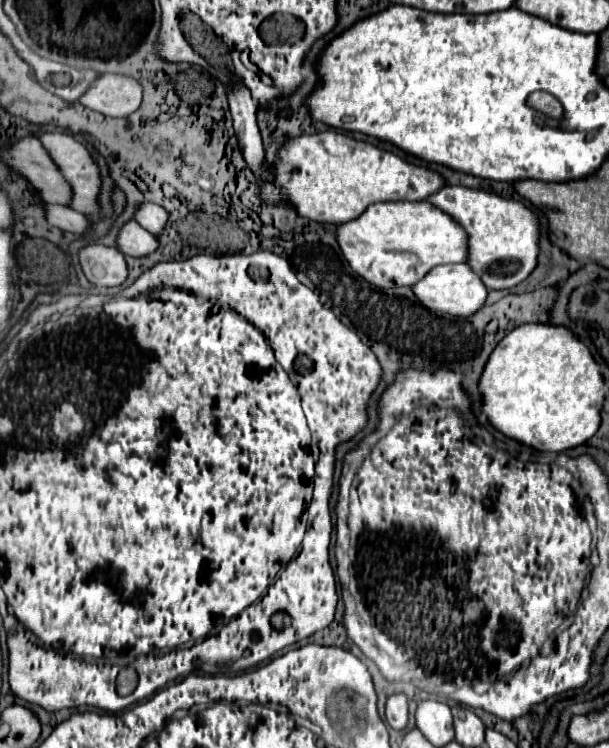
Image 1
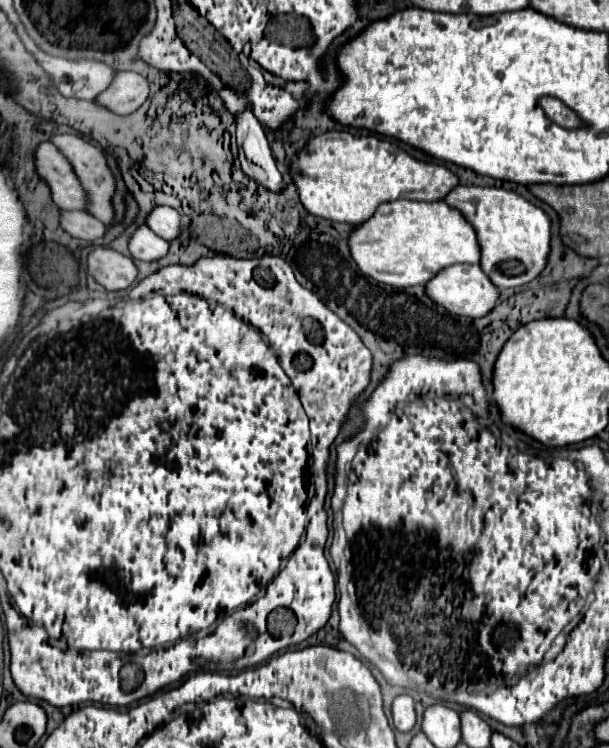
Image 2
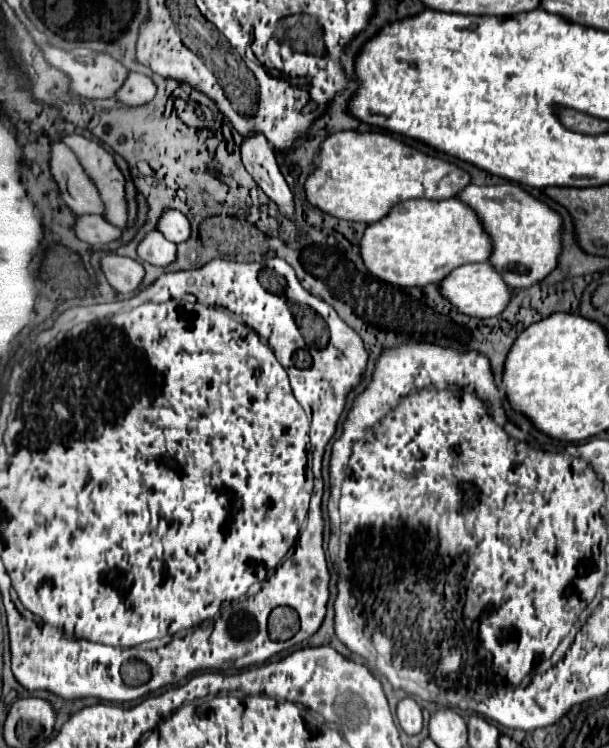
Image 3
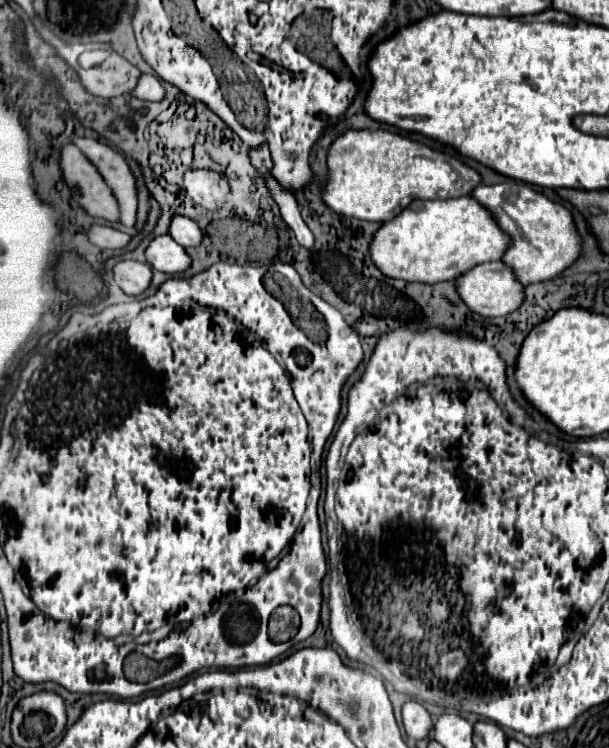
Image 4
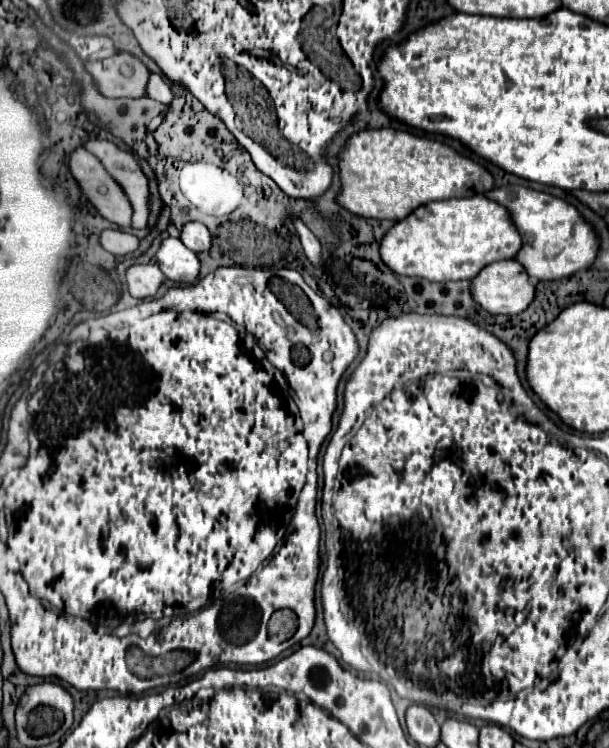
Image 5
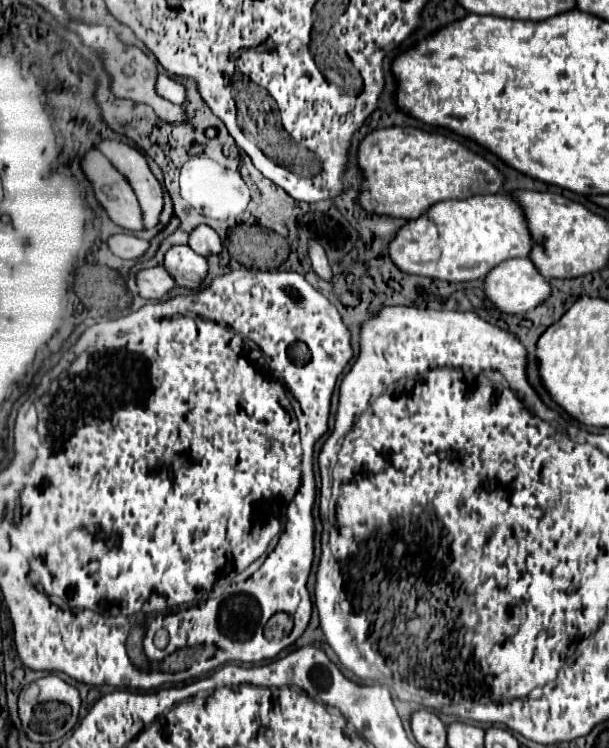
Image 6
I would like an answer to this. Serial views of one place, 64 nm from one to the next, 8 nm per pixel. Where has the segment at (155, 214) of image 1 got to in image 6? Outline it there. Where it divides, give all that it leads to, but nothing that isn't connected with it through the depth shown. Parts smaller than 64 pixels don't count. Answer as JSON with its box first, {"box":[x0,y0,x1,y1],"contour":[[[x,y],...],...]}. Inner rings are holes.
{"box":[190,226,224,256],"contour":[[[198,226],[198,228],[190,234],[190,248],[200,256],[220,256],[224,248],[224,240],[220,238],[220,234],[210,226]],[[198,228],[204,230],[198,232]]]}

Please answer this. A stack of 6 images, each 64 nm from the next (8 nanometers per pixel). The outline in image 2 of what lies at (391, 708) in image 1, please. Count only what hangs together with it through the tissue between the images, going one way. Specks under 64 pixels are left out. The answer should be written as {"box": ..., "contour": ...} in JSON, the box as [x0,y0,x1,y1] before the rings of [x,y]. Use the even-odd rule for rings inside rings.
{"box":[392,694,416,732],"contour":[[[402,694],[394,700],[392,704],[392,720],[396,730],[400,732],[410,732],[416,726],[416,710],[414,710],[414,700],[408,694]]]}

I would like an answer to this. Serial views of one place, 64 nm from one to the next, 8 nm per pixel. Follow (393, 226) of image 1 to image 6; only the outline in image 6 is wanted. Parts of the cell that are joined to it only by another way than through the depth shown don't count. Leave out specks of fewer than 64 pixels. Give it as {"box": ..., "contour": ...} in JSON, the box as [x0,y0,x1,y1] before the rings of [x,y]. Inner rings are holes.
{"box":[390,192,532,282],"contour":[[[508,192],[492,196],[470,196],[466,200],[444,200],[424,216],[410,220],[390,242],[392,262],[408,272],[446,282],[468,282],[484,278],[496,264],[510,258],[528,258],[532,234],[514,196]]]}

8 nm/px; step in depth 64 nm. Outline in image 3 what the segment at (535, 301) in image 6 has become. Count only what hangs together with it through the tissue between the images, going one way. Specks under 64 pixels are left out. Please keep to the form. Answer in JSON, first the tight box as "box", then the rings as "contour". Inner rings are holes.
{"box":[440,262,512,318],"contour":[[[482,262],[482,264],[466,264],[462,268],[452,270],[442,282],[440,282],[440,292],[446,296],[462,314],[468,316],[478,316],[478,318],[492,318],[500,316],[504,308],[508,308],[508,300],[512,300],[512,288],[500,280],[500,274],[492,270],[492,264]]]}

